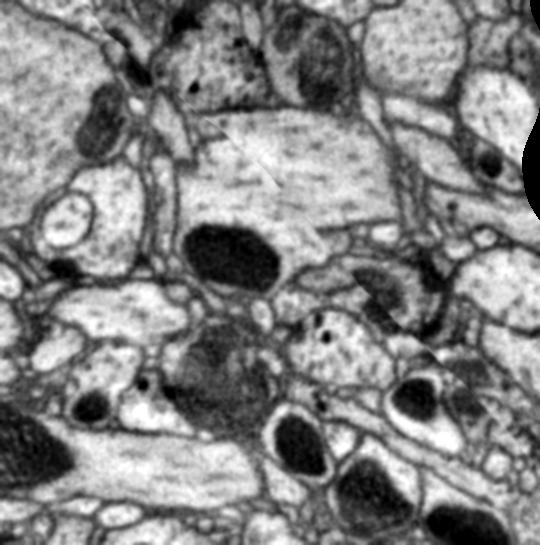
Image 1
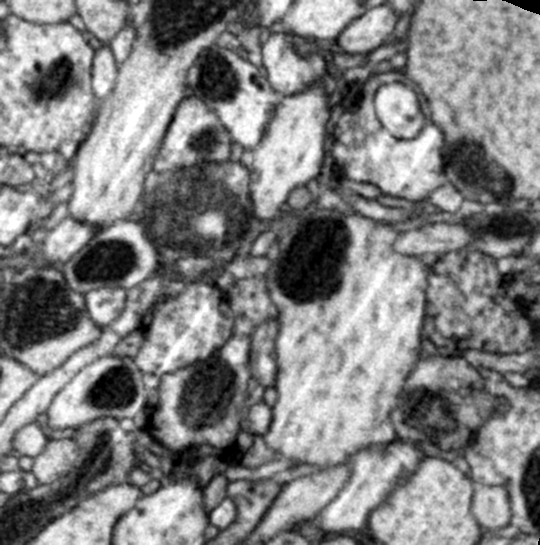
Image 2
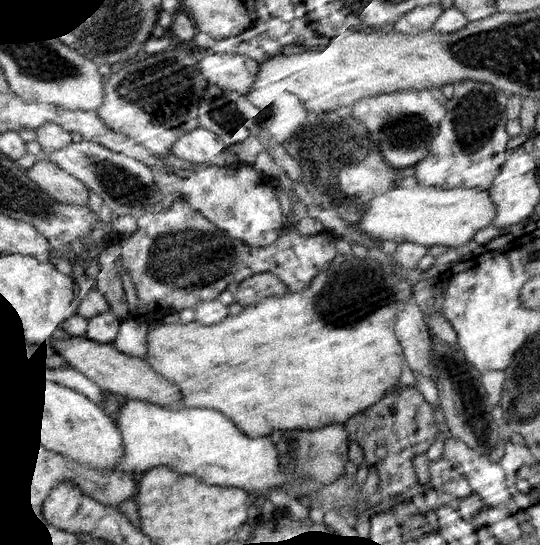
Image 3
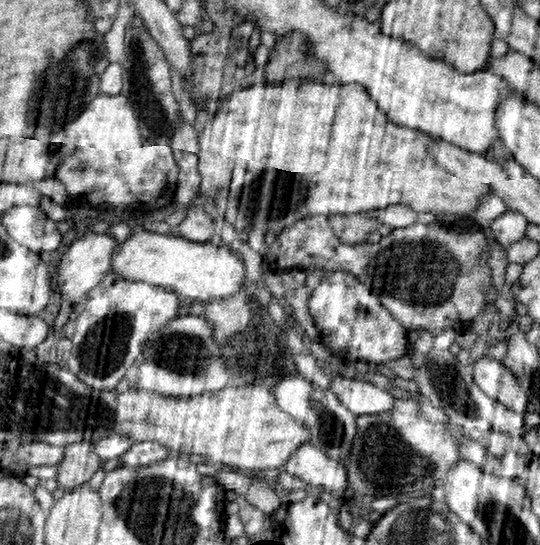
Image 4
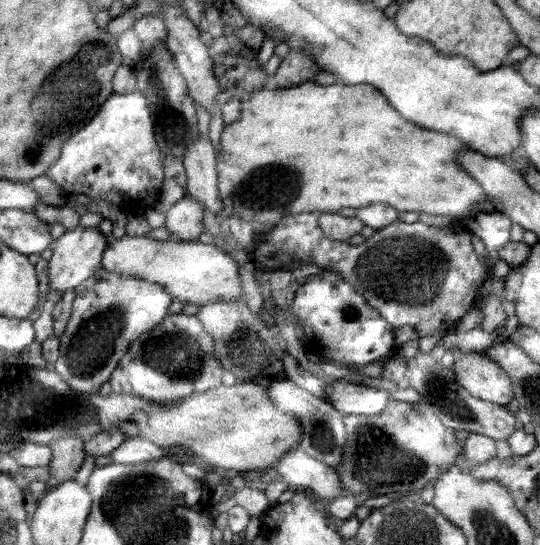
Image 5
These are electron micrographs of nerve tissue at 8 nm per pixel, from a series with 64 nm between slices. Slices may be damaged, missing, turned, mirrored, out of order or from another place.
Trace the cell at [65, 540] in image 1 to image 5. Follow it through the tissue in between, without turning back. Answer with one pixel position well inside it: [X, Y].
[68, 452]

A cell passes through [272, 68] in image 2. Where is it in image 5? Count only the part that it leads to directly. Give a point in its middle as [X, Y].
[78, 253]

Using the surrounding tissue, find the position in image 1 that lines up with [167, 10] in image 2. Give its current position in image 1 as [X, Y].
[45, 472]

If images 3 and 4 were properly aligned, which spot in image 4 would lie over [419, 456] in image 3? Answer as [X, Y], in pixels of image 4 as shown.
[202, 29]

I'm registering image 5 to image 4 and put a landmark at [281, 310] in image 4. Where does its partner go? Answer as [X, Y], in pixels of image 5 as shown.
[267, 309]

